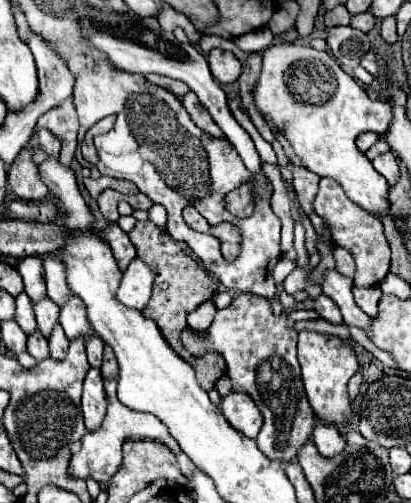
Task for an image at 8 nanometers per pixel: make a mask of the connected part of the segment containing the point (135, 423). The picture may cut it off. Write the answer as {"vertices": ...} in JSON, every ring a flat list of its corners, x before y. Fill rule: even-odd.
{"vertices":[[106,346,104,348,104,360,102,360,102,380,104,380,104,390,106,390,106,400,108,400,108,410,106,410,106,418,100,424,100,428,86,432,82,438,82,448,78,454,72,454,70,458,70,474,78,476,78,478,86,478,92,476,96,482,108,482,114,472,120,468,122,464,122,444,126,440,156,440,166,444,174,454,180,452,180,446,176,444,176,440,170,436,170,432,166,430,166,426,152,414,144,414,144,412,134,412,130,408,126,408,118,398,116,398,116,382,118,382,118,364,116,358,112,354,112,348]]}

